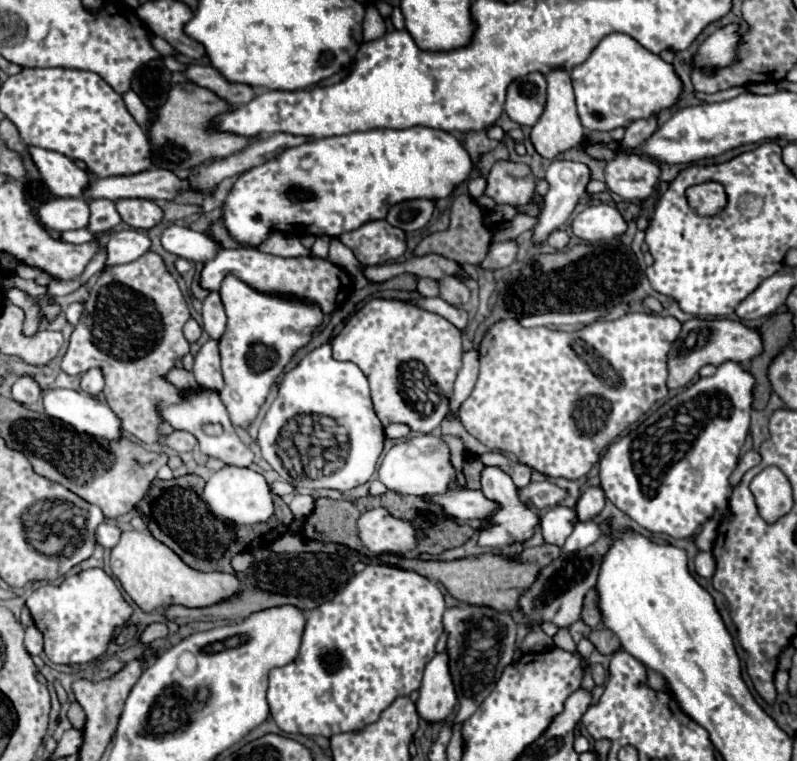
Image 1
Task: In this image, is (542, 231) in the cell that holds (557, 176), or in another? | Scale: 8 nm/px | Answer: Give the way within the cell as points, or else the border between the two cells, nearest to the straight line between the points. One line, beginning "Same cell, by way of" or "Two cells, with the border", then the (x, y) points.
Same cell, by way of (553, 203)

